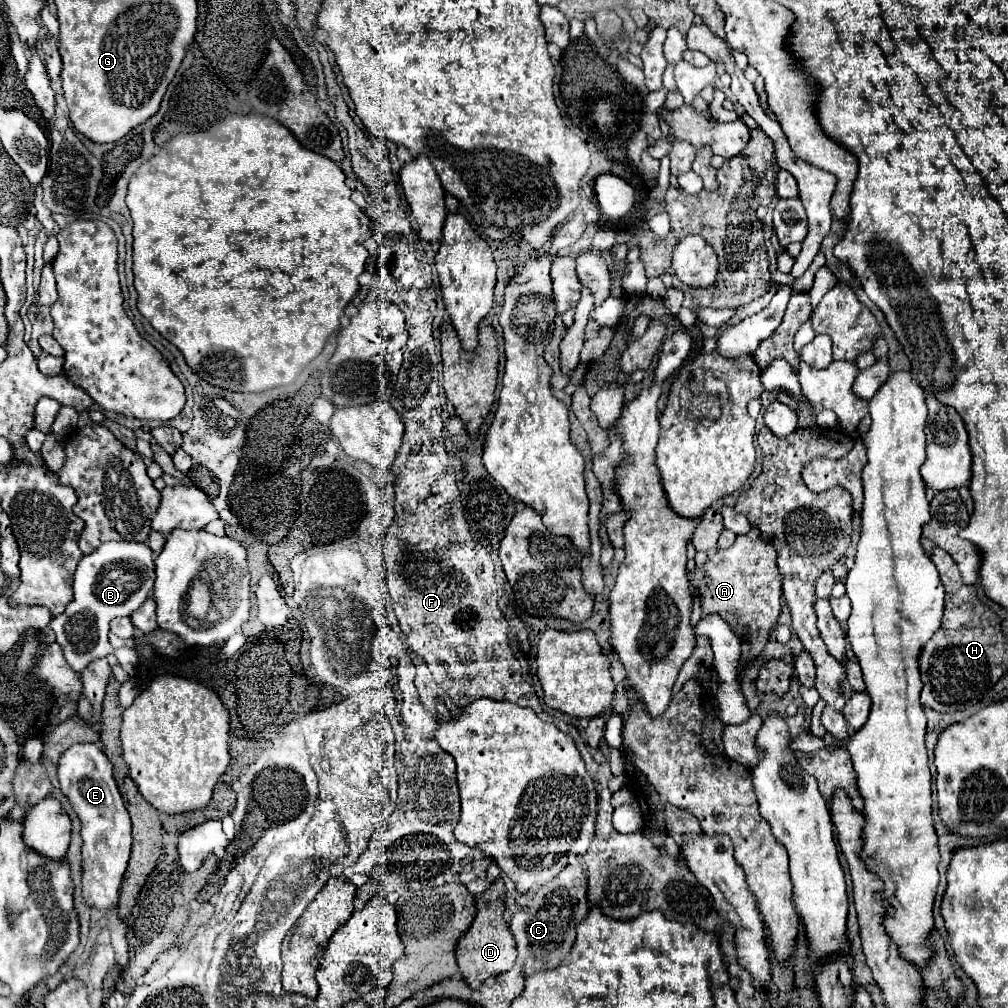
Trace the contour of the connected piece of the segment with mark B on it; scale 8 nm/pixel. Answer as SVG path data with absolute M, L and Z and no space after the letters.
M107 542L101 544L95 552L89 556L83 556L79 562L75 576L73 576L73 590L75 600L67 604L65 612L51 620L51 628L41 632L39 637L27 637L21 644L21 654L17 658L17 672L23 676L31 674L33 670L35 654L41 644L50 644L56 641L61 644L67 664L81 674L83 668L97 660L105 658L107 654L116 656L121 667L130 675L137 674L139 657L134 649L133 638L119 638L111 632L111 620L113 618L129 618L131 612L135 612L151 594L153 582L155 582L155 564L153 564L153 552L147 544L135 544L135 542Z

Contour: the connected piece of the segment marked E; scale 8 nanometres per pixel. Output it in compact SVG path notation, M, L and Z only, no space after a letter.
M81 742L67 748L59 758L57 778L61 792L81 820L81 890L87 906L97 910L117 908L123 874L131 852L131 820L113 778L113 764L97 744Z

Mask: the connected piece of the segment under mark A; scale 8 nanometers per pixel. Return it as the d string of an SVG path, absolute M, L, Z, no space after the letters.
M751 528L747 534L737 536L735 544L727 550L711 554L703 568L695 568L695 572L689 574L689 580L691 586L699 584L701 588L703 614L721 614L737 634L741 634L743 626L749 626L749 660L757 658L781 614L781 572L777 568L777 552L773 544L761 540L759 530Z

